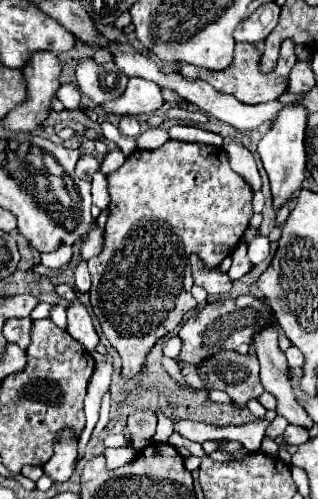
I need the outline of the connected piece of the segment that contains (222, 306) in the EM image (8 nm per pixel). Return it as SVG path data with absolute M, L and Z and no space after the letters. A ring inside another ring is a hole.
M238 296L228 300L216 300L210 302L206 308L198 310L194 316L186 320L186 324L180 328L178 336L182 338L182 360L186 364L200 364L204 358L218 350L234 350L240 354L248 354L254 336L262 332L266 326L276 324L272 308L266 304L266 300L256 296Z

